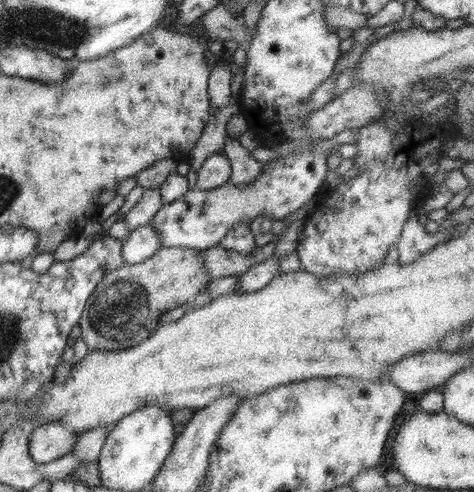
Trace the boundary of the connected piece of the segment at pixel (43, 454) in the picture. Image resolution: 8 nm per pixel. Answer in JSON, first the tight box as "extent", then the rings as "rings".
{"extent":[27,420,79,464],"rings":[[[52,420],[28,433],[27,450],[33,462],[48,464],[70,454],[79,435],[73,433],[65,423]]]}

